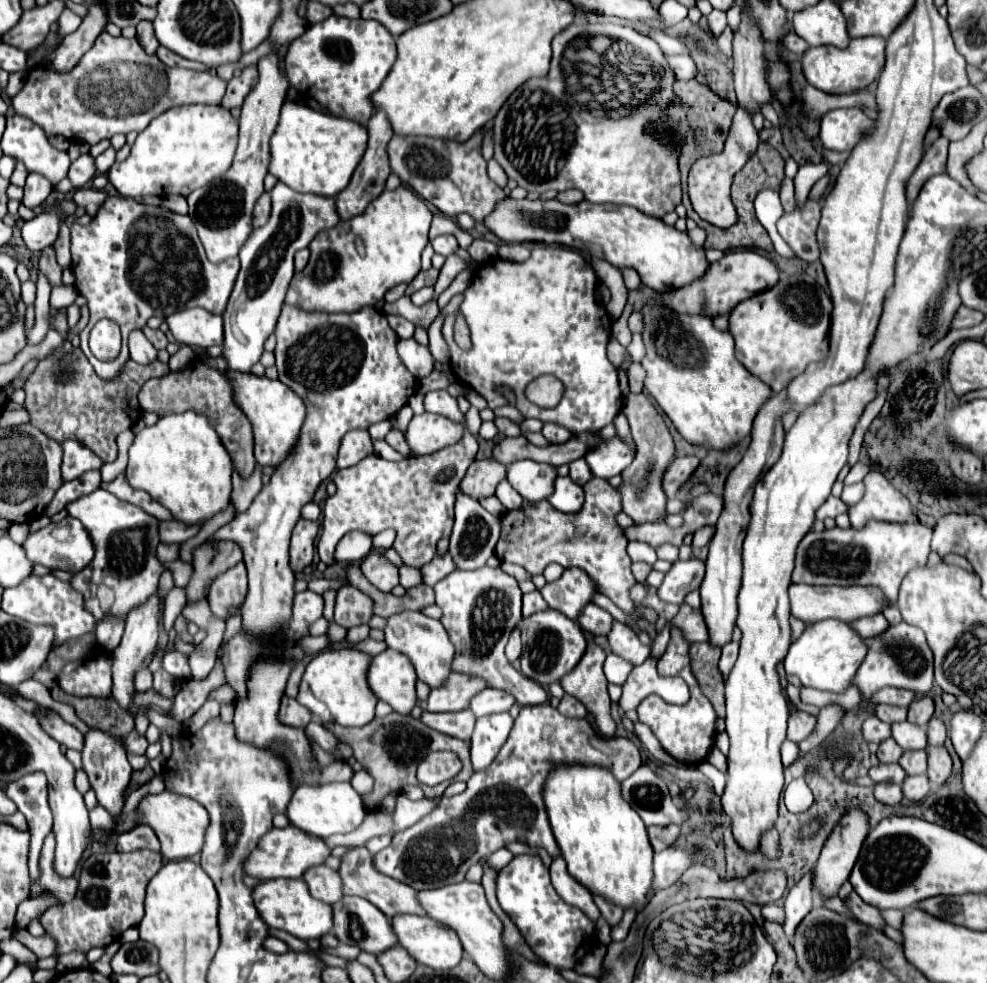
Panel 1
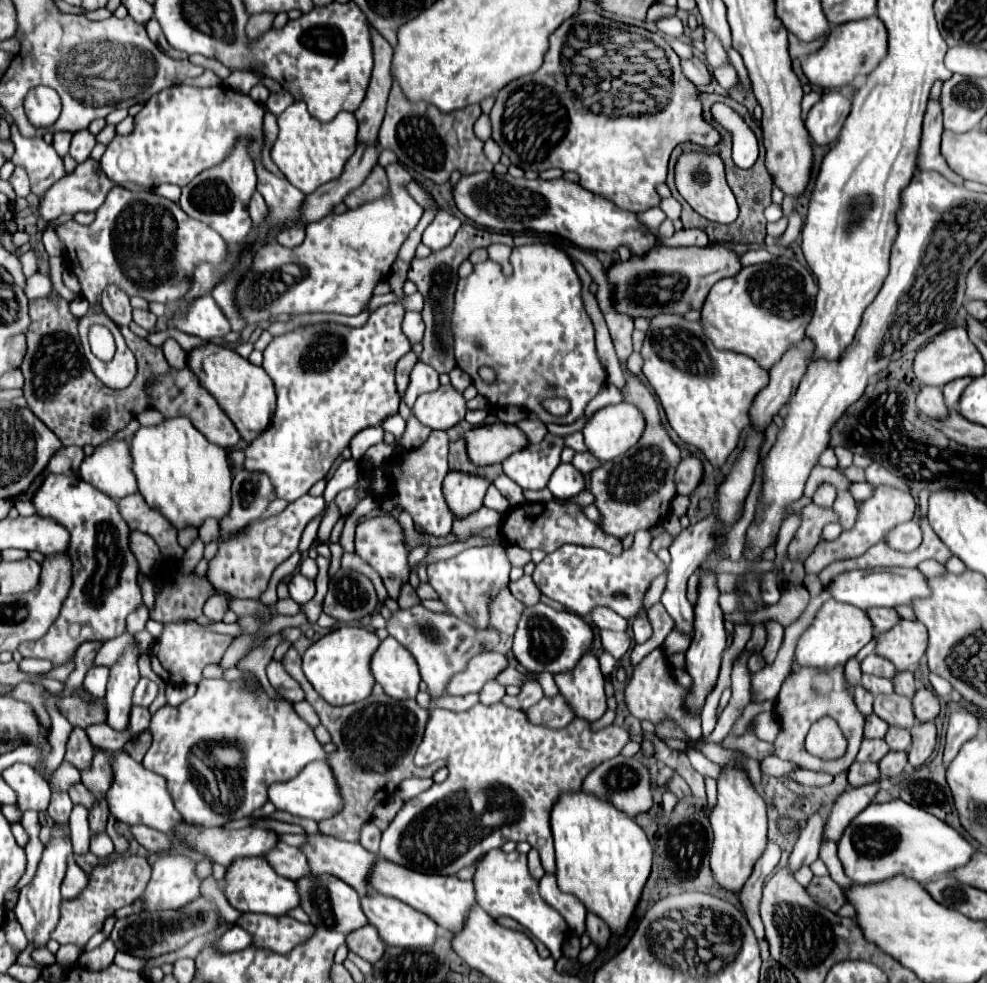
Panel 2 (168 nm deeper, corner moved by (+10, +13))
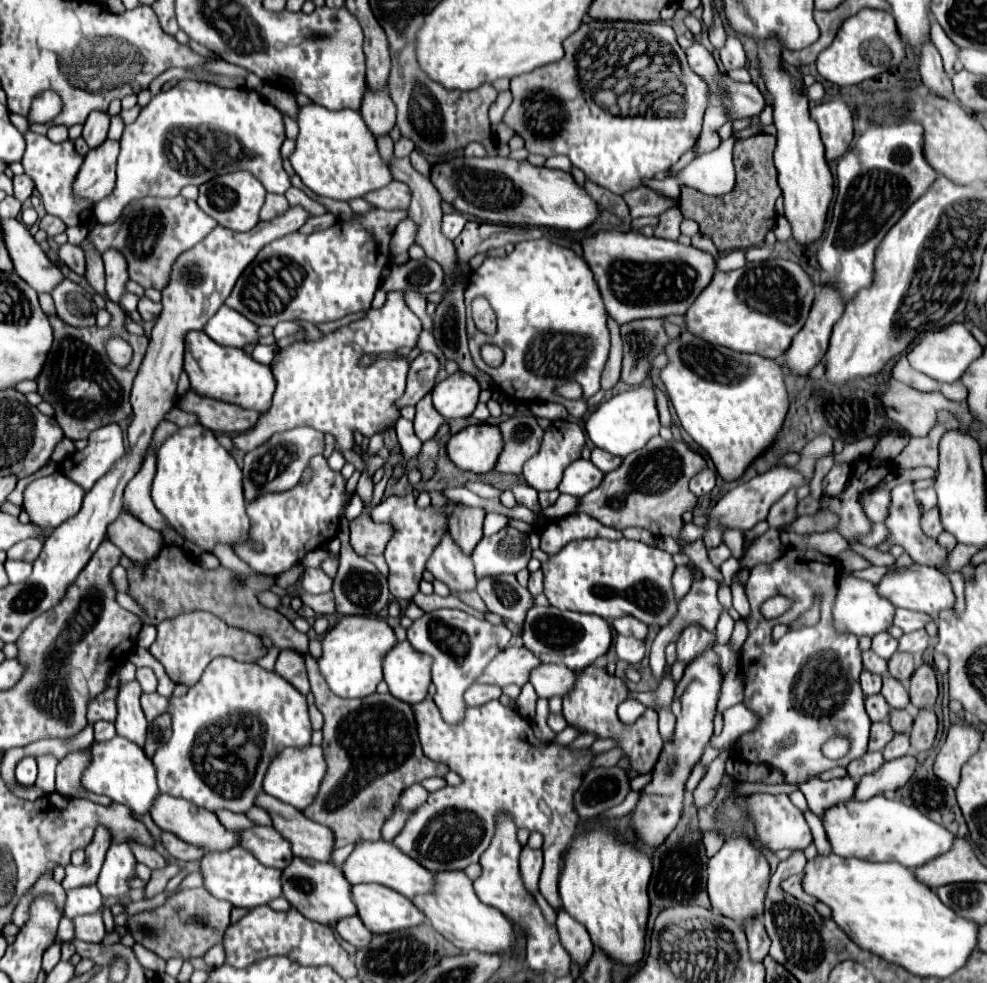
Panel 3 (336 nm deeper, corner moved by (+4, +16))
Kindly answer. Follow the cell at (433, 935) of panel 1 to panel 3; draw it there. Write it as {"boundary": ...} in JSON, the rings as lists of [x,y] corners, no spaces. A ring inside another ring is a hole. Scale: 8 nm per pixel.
{"boundary":[[[358,884],[352,886],[352,896],[358,908],[358,916],[374,934],[416,928],[418,924],[426,922],[422,910],[414,908],[406,896],[394,892],[392,888],[380,884]]]}

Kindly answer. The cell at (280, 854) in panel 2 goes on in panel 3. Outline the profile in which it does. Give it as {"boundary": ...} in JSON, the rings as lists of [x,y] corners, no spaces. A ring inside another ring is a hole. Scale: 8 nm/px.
{"boundary":[[[258,826],[250,830],[240,832],[240,844],[250,850],[262,864],[272,868],[286,868],[290,860],[294,860],[294,852],[290,848],[290,842],[282,838],[274,828]]]}

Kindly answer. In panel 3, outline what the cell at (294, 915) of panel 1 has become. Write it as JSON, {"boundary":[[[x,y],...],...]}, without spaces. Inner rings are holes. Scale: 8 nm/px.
{"boundary":[[[242,846],[228,852],[210,852],[202,858],[204,886],[220,900],[228,900],[240,908],[256,908],[270,904],[282,896],[282,872],[260,864],[252,852],[246,852]]]}

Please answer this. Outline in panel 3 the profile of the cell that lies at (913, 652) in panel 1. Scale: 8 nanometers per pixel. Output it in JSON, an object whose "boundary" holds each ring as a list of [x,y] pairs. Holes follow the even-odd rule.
{"boundary":[[[922,628],[922,630],[916,630],[916,632],[910,632],[910,634],[902,634],[900,636],[900,652],[910,652],[910,654],[922,654],[928,644],[930,644],[930,636],[928,632]]]}

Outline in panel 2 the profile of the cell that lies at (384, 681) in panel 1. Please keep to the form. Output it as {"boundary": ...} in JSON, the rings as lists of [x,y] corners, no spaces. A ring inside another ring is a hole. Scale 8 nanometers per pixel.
{"boundary":[[[394,637],[382,641],[372,657],[372,673],[382,685],[384,693],[396,699],[414,699],[420,685],[418,665],[410,651]]]}

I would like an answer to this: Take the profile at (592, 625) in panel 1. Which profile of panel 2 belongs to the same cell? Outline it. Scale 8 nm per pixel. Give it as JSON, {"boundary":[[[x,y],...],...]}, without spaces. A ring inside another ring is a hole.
{"boundary":[[[596,607],[596,611],[592,611],[590,619],[598,629],[610,629],[610,631],[626,631],[628,629],[628,621],[608,609]]]}

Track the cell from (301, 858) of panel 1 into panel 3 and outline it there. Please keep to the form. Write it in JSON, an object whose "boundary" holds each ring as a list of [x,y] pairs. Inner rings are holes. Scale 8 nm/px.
{"boundary":[[[160,794],[150,810],[150,816],[152,820],[156,822],[156,826],[164,832],[172,832],[176,834],[178,838],[182,838],[184,842],[188,844],[194,844],[198,848],[202,848],[204,852],[226,852],[234,846],[240,844],[240,834],[238,832],[232,832],[232,830],[226,830],[214,812],[210,810],[204,810],[204,808],[196,808],[194,804],[186,802],[186,800],[180,800],[180,798],[174,798],[174,796],[166,796],[166,794]]]}

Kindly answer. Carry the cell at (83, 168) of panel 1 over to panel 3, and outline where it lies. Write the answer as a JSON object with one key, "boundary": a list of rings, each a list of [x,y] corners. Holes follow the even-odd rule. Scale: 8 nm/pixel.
{"boundary":[[[92,112],[84,124],[84,132],[82,132],[82,138],[86,140],[88,148],[94,150],[98,148],[104,140],[106,140],[106,134],[108,134],[108,124],[110,124],[110,118],[106,112]]]}

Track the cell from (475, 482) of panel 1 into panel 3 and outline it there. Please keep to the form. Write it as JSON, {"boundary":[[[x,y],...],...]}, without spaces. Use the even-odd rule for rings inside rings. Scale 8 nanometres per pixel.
{"boundary":[[[454,502],[452,510],[448,512],[448,532],[466,554],[472,554],[474,544],[478,544],[482,538],[484,516],[484,508],[474,508],[462,502]]]}

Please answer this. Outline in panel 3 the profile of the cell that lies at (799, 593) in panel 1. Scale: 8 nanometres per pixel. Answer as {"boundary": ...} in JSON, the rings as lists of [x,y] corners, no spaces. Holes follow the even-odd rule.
{"boundary":[[[914,564],[914,566],[906,568],[906,570],[894,570],[894,572],[886,574],[876,584],[876,592],[882,598],[890,600],[898,608],[918,610],[918,612],[924,612],[924,614],[938,614],[940,610],[952,608],[954,600],[956,600],[946,574],[942,574],[940,570],[936,570],[932,566],[918,566],[918,564]]]}

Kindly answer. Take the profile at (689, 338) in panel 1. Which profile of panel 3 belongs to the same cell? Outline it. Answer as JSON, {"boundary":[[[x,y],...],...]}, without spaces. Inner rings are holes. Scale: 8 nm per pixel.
{"boundary":[[[684,330],[680,334],[682,344],[670,344],[664,354],[668,364],[660,370],[660,378],[666,386],[668,398],[678,414],[682,428],[698,442],[712,458],[718,474],[724,480],[736,480],[744,474],[746,466],[772,444],[774,436],[778,434],[786,410],[788,410],[788,396],[784,386],[782,368],[764,356],[758,354],[742,354],[730,348],[714,346],[706,340],[700,340],[692,332]]]}

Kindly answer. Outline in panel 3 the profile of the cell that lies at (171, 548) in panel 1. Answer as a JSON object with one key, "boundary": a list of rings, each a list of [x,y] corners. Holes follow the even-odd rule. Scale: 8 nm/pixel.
{"boundary":[[[120,514],[114,524],[110,524],[106,534],[132,562],[154,560],[164,546],[164,538],[160,532],[148,528],[138,518],[130,514]]]}

